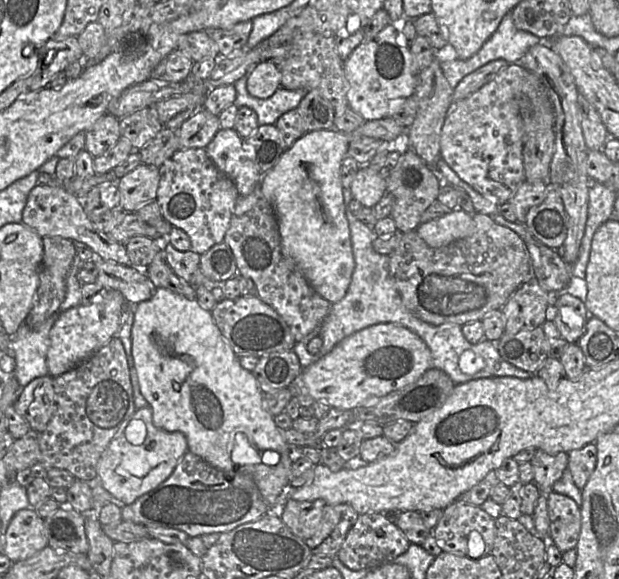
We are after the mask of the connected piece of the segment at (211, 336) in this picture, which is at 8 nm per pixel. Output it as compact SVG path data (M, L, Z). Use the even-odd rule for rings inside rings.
M154 288L154 293L149 300L142 301L138 305L135 306L135 315L134 315L134 322L131 332L131 341L132 341L132 357L134 361L134 367L136 369L136 374L138 378L138 384L140 387L140 392L145 398L148 403L148 406L152 410L152 420L153 424L164 431L167 432L181 432L185 435L187 444L188 444L188 452L191 452L211 466L221 470L227 475L234 475L235 473L245 473L248 474L255 484L257 485L260 494L266 501L266 503L271 507L272 513L279 513L281 518L282 509L285 507L287 502L286 499L286 490L290 485L291 481L291 470L293 462L295 461L295 449L294 447L290 446L280 434L280 430L274 422L274 416L268 412L264 407L264 394L261 391L258 382L253 375L252 371L248 371L244 369L239 362L239 357L233 351L230 344L227 340L223 337L220 330L216 326L211 312L208 310L203 309L196 299L187 299L186 297L176 294L168 289L165 288ZM237 433L244 433L249 441L250 444L260 452L264 452L267 450L273 450L279 453L280 460L276 465L266 465L263 463L256 464L256 465L244 465L238 466L235 465L232 461L231 454L233 451L233 447L235 445L235 436Z

